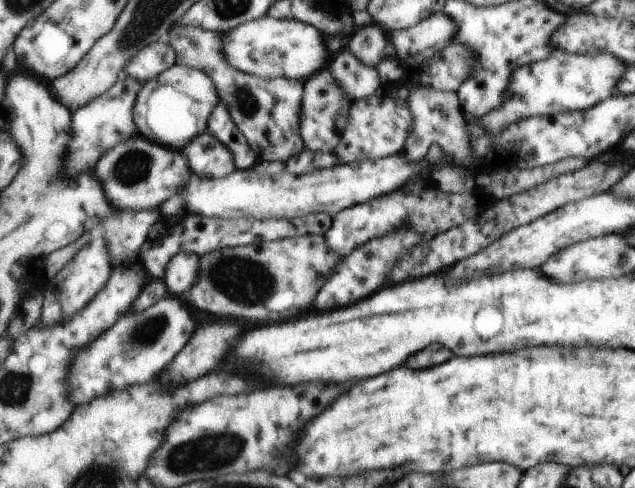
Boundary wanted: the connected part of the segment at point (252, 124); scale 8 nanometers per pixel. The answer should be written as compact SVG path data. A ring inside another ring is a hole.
M181 24L170 29L166 40L176 49L177 64L200 69L212 76L220 99L228 105L232 118L259 159L286 164L288 159L305 151L307 147L301 137L304 86L298 79L259 78L233 67L224 54L223 35L213 30Z

